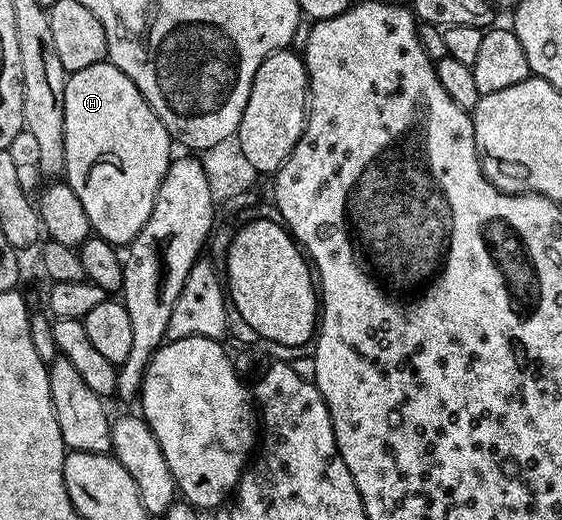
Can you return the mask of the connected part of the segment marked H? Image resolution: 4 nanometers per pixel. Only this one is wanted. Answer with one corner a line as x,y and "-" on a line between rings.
105,62
86,66
86,70
73,72
65,79
64,141
66,142
66,166
64,167
63,179
74,190
74,194
78,194
78,202
82,202
82,210
86,210
86,218
90,218
92,232
101,236
106,242
117,246
131,244
135,236
142,230
142,226
146,226
146,218
150,218
150,210
154,210
154,198
158,194
158,186
162,182
169,164
174,159
174,151
172,152
174,141
169,136
166,126
160,121
158,114
154,114
154,110
138,90
138,86
134,86
134,82
130,82
130,78
126,78
126,74
122,74
122,70
118,70
118,66
114,66
111,62

